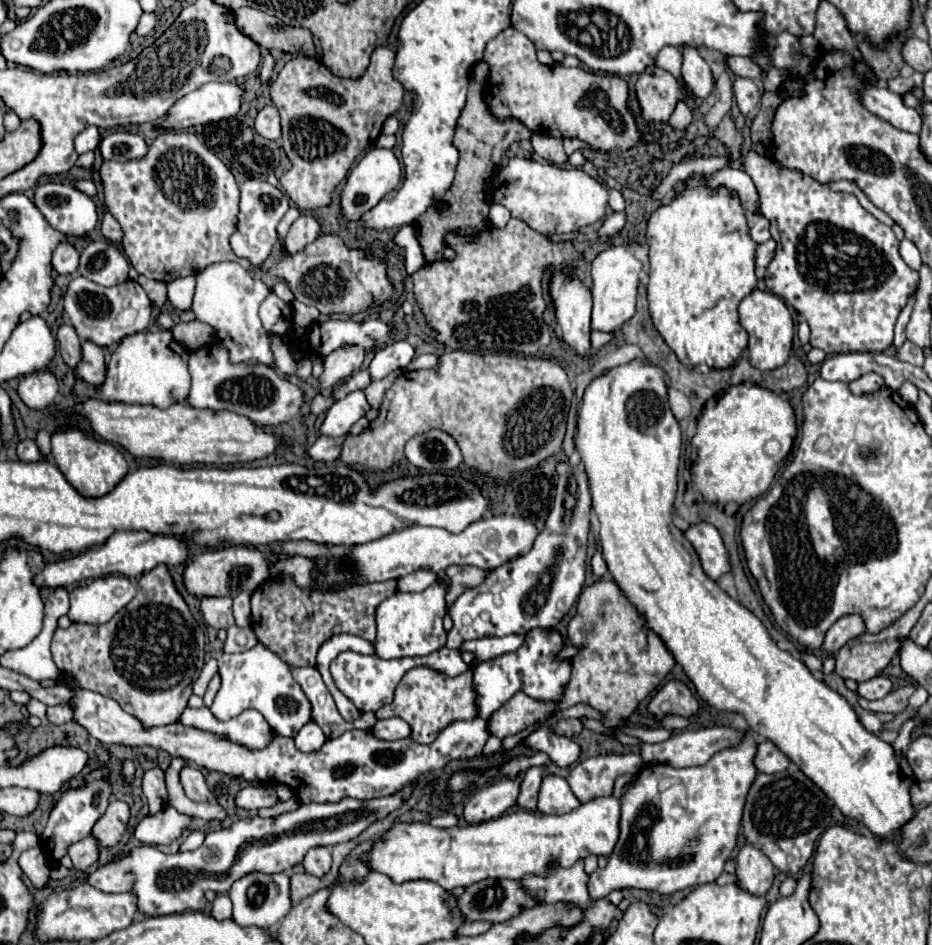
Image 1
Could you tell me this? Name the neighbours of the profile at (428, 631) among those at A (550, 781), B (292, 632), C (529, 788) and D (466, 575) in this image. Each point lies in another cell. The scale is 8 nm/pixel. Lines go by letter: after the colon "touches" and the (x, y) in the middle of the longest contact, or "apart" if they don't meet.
A: apart
B: touches (375, 614)
C: apart
D: touches (445, 593)

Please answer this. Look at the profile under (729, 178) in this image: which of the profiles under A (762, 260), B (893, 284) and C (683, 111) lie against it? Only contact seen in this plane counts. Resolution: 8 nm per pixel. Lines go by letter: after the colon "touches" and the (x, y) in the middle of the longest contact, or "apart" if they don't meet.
A: apart
B: touches (754, 186)
C: apart

